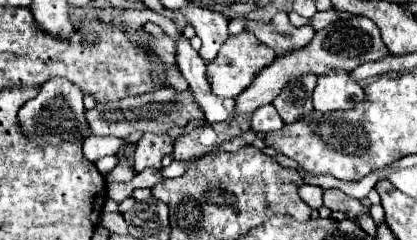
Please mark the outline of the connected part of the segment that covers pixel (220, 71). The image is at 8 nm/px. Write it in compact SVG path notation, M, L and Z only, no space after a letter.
M242 30L240 34L234 34L234 36L230 34L228 40L220 46L218 56L208 64L208 70L206 70L208 84L212 92L220 98L236 98L240 92L244 92L252 84L252 80L264 66L274 62L274 58L276 58L274 50L262 44L252 32Z

